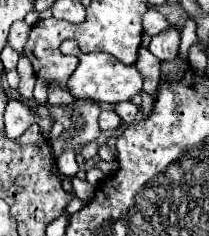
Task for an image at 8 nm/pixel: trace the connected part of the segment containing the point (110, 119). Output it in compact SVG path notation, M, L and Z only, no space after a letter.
M112 110L102 112L98 124L100 124L100 130L102 132L112 132L112 130L116 130L120 126L120 116L116 112L112 112Z

